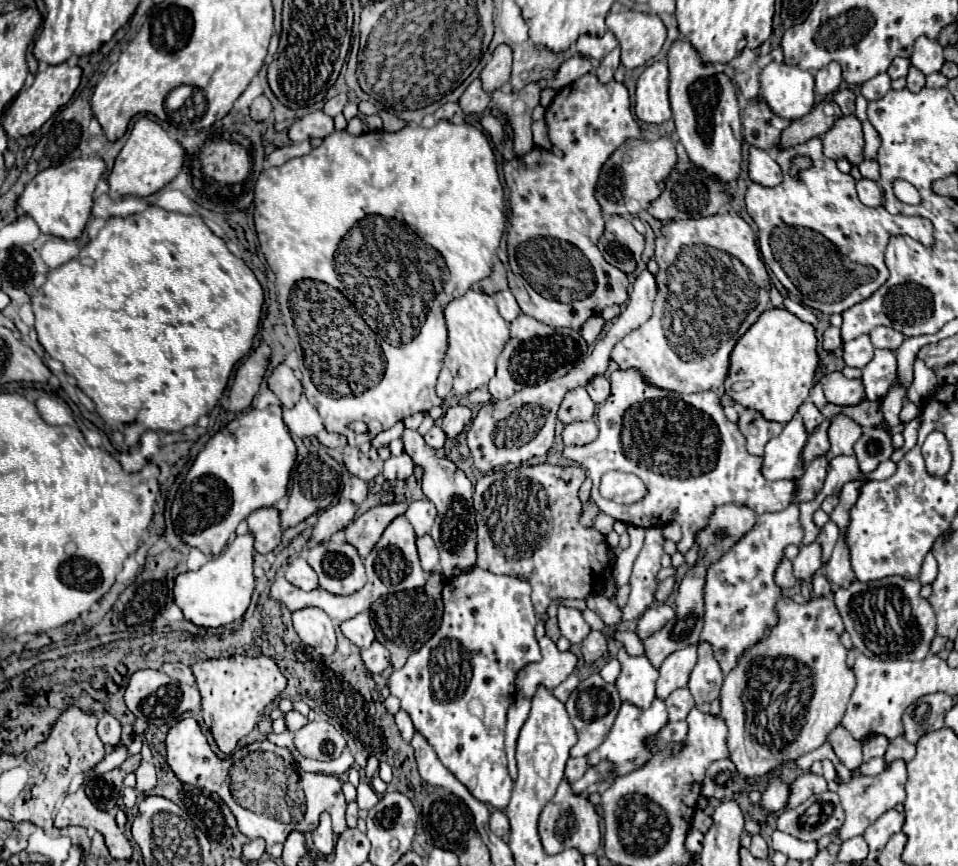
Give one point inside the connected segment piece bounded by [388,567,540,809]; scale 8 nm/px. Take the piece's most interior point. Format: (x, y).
(456, 688)

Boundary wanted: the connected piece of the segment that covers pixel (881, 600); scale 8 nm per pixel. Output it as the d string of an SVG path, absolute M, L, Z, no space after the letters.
M900 575L876 581L852 581L848 587L838 587L836 607L852 637L854 647L870 659L910 659L920 661L930 651L930 641L936 635L936 619L928 599L920 597L920 583Z

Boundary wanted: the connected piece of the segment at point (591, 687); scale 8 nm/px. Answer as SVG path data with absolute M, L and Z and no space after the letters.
M592 673L588 679L580 681L580 685L570 693L570 697L566 701L566 711L572 719L576 733L578 733L578 743L570 749L572 757L588 755L590 751L594 751L602 745L602 741L606 739L606 735L608 735L616 715L618 715L620 705L622 705L622 699L620 699L616 685L606 683L598 673Z

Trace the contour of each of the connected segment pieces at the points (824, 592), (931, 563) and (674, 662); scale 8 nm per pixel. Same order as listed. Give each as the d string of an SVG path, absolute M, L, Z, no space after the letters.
M816 573L812 577L812 593L814 593L814 597L830 597L832 595L830 581L822 573Z
M928 553L926 559L924 559L924 565L922 565L922 571L920 571L920 583L922 585L932 585L934 579L936 579L936 573L938 573L936 559L934 559L932 553Z
M688 645L668 655L660 667L660 677L656 683L658 699L666 699L666 695L670 695L678 687L686 687L688 675L694 665L696 665L696 645Z

